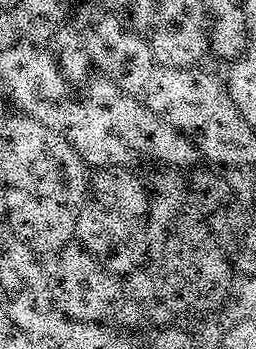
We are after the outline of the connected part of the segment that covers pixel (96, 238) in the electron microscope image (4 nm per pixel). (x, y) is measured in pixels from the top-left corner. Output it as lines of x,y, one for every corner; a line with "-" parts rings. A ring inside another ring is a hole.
101,170
92,177
91,191
85,197
77,223
76,243
82,244
112,276
125,278
130,272
140,269
149,255
147,218
149,217
149,194
146,185
129,170

